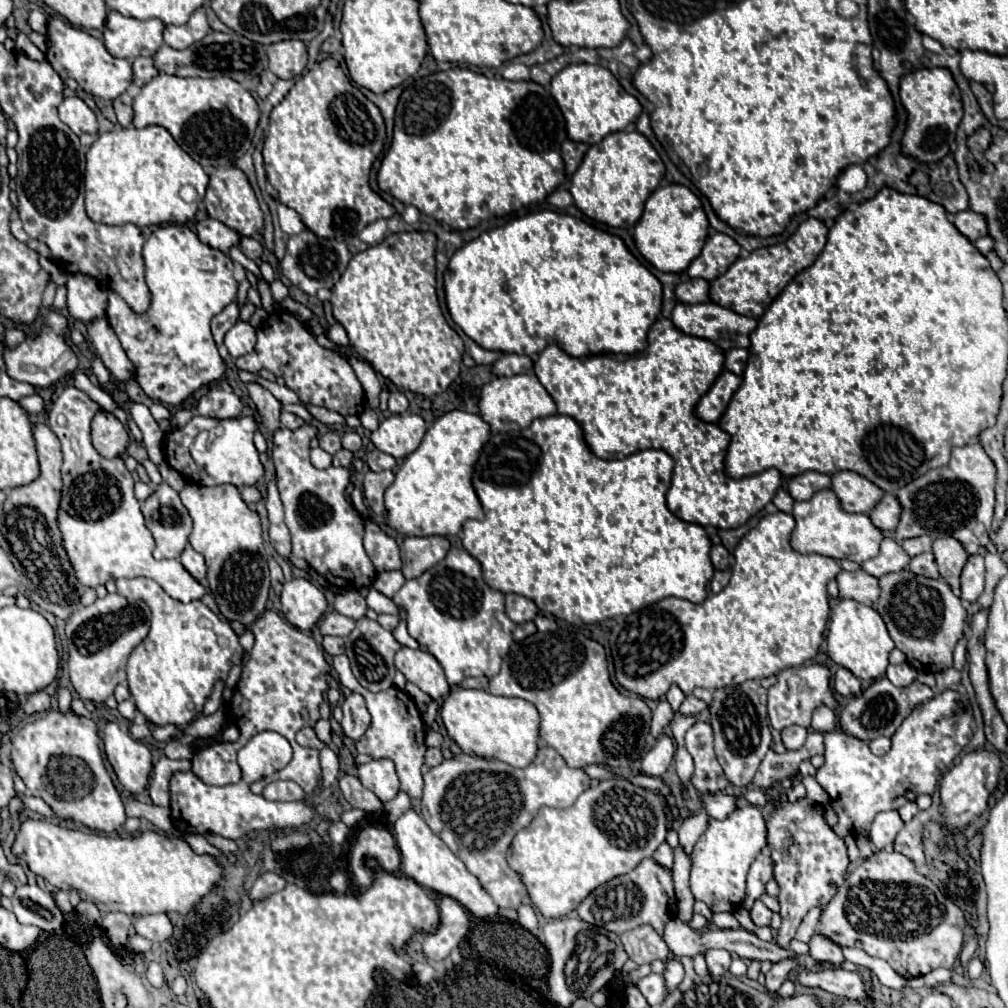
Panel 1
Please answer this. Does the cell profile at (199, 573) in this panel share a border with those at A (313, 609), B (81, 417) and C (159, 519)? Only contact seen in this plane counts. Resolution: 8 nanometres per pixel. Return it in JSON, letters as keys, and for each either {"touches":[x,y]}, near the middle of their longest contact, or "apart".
{"A":"apart","B":{"touches":[191,574]},"C":{"touches":[183,550]}}

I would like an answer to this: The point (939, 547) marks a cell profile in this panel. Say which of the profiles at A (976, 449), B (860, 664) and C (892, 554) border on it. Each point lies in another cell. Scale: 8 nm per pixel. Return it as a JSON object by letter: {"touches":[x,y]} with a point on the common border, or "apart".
{"A":{"touches":[951,537]},"B":"apart","C":"apart"}

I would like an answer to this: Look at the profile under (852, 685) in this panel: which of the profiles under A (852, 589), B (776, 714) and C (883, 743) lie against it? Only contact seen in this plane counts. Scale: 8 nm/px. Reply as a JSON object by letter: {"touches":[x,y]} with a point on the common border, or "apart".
{"A":"apart","B":{"touches":[832,682]},"C":"apart"}

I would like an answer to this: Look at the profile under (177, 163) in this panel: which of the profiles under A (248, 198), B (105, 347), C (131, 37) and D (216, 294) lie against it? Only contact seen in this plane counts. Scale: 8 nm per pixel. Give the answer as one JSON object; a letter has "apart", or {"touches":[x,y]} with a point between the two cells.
{"A":{"touches":[205,189]},"B":"apart","C":"apart","D":{"touches":[170,223]}}

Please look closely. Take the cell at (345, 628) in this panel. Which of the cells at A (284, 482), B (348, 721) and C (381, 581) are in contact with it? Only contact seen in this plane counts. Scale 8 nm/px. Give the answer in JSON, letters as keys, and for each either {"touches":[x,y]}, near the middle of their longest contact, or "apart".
{"A":"apart","B":"apart","C":"apart"}

